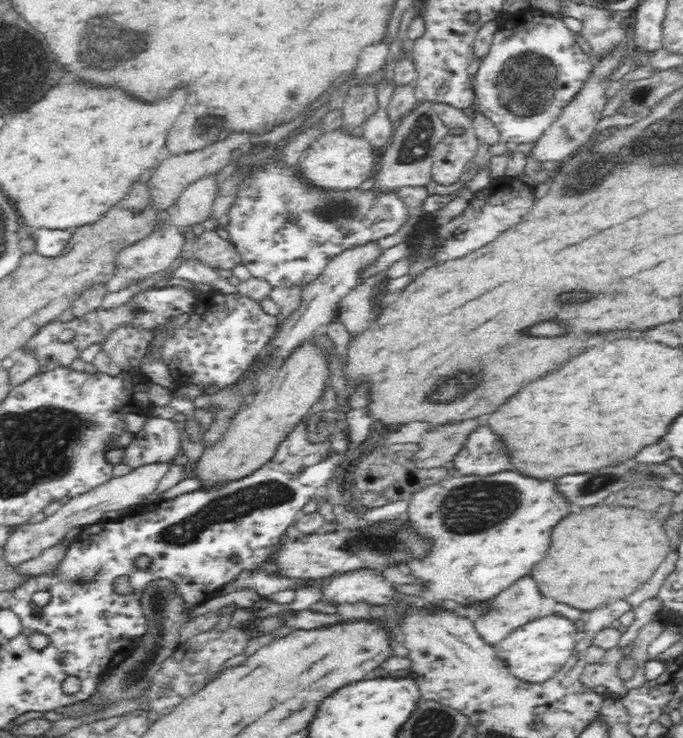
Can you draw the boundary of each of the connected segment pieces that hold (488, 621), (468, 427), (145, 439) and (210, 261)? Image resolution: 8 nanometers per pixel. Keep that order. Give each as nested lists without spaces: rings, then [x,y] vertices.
[[[526,578],[526,580],[520,580],[518,584],[512,584],[506,592],[502,592],[502,594],[496,596],[490,604],[486,604],[486,606],[480,610],[478,618],[472,620],[472,624],[474,624],[474,628],[476,628],[475,631],[480,634],[480,638],[482,638],[488,646],[494,648],[494,646],[496,646],[498,642],[502,642],[512,630],[528,624],[530,620],[538,620],[538,618],[542,618],[542,616],[552,614],[552,608],[554,608],[554,602],[538,596],[538,590],[534,588],[534,582],[532,582],[530,578]]]
[[[478,416],[478,418],[468,418],[468,420],[446,424],[424,434],[419,442],[420,450],[414,462],[422,469],[432,469],[441,468],[445,462],[454,461],[468,442],[468,436],[474,430],[478,430],[484,422],[486,420]]]
[[[148,417],[146,427],[137,433],[136,443],[124,458],[131,467],[171,462],[180,454],[184,434],[172,420]]]
[[[216,230],[205,231],[198,238],[190,232],[190,240],[184,244],[184,258],[198,258],[212,268],[232,269],[242,264],[242,255],[234,243],[222,238]]]

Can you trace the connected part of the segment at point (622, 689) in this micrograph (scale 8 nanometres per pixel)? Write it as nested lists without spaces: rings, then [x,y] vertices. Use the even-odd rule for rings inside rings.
[[[630,646],[628,648],[624,648],[624,650],[620,650],[619,647],[613,647],[612,649],[608,649],[606,651],[606,656],[604,656],[603,660],[598,663],[594,664],[586,664],[579,676],[579,681],[582,685],[584,685],[586,688],[593,689],[597,685],[604,685],[610,690],[610,680],[612,680],[612,684],[618,688],[618,690],[614,690],[614,692],[609,693],[615,693],[619,697],[623,697],[628,689],[624,686],[623,680],[619,677],[617,672],[617,664],[618,662],[624,657],[628,656],[630,653]]]

